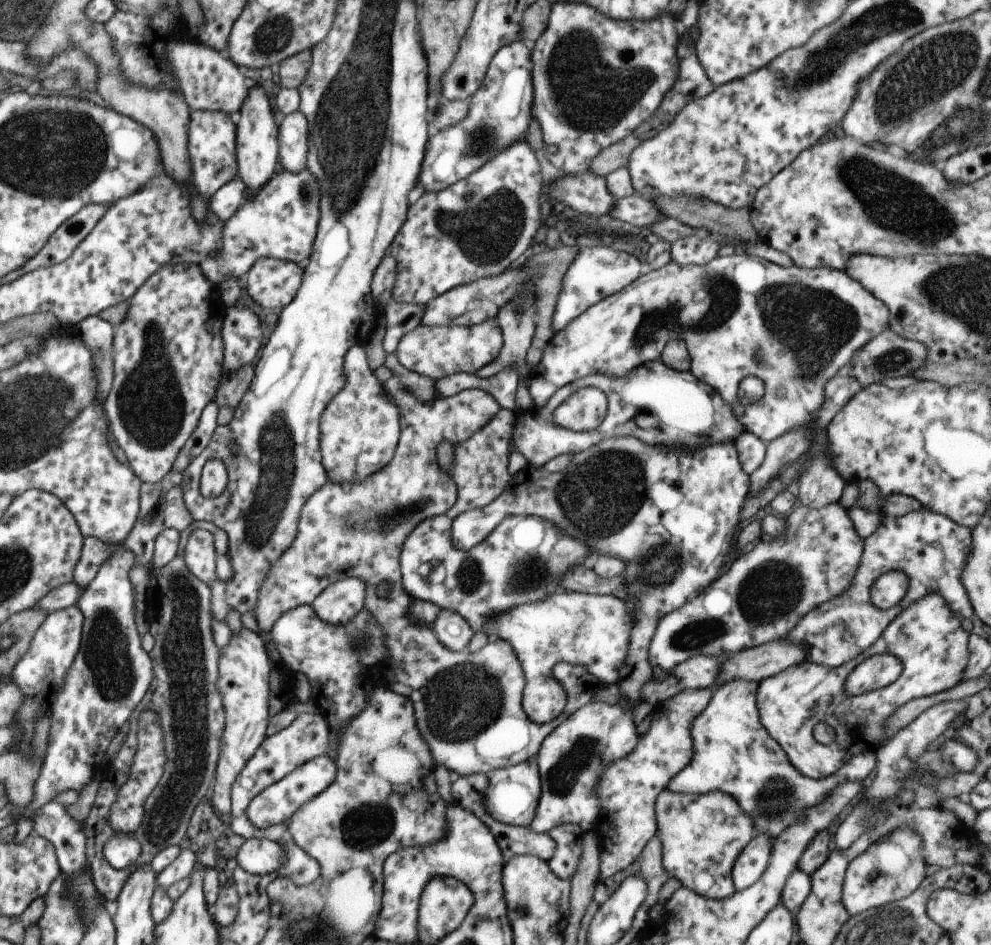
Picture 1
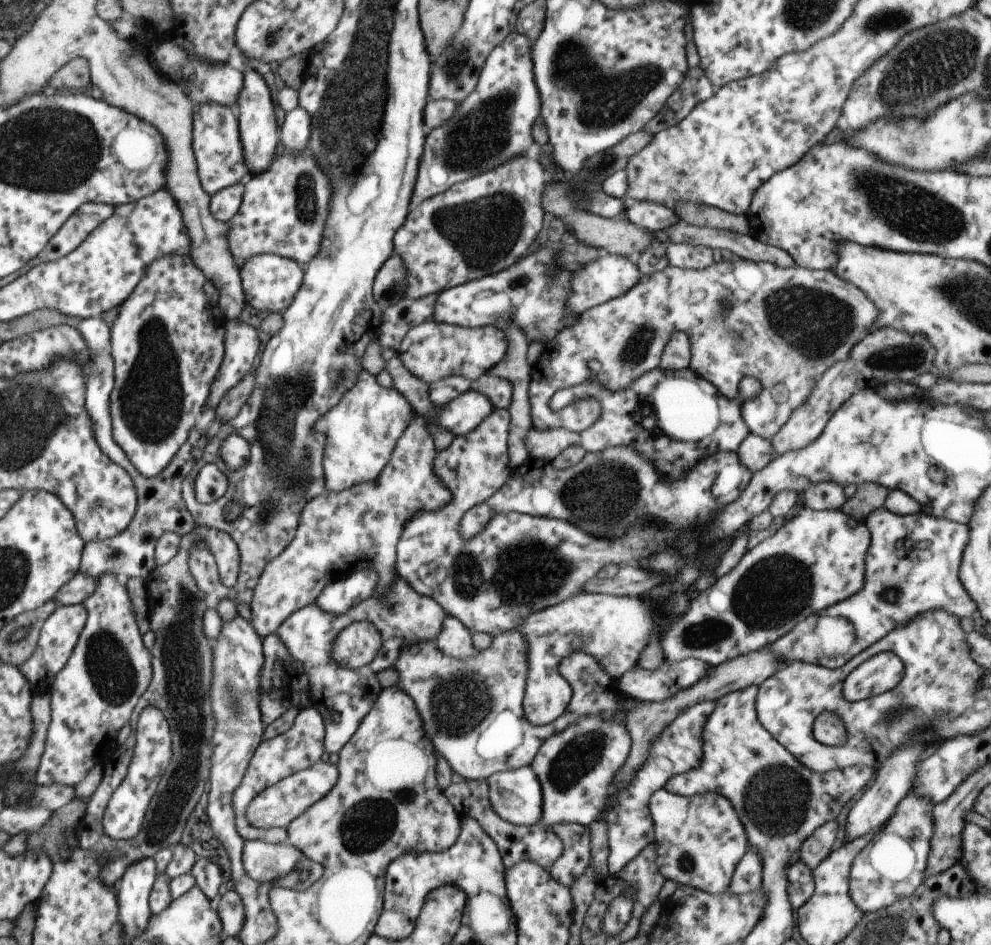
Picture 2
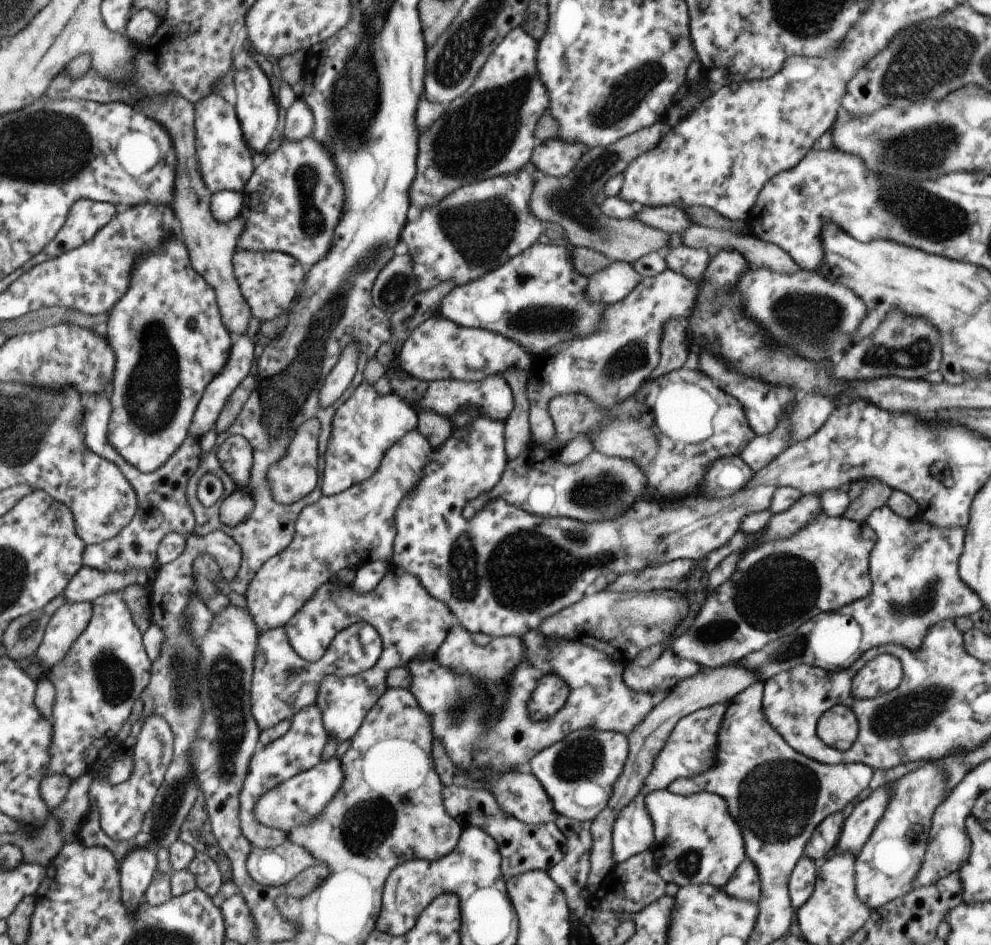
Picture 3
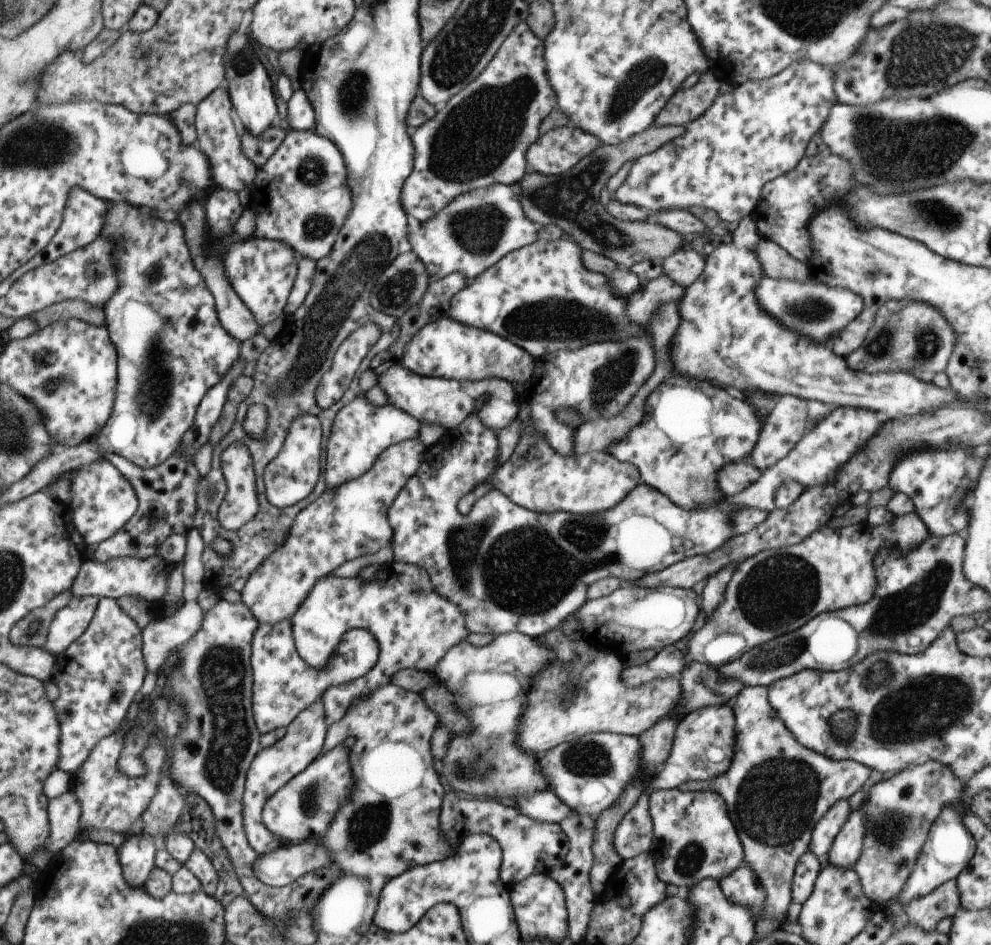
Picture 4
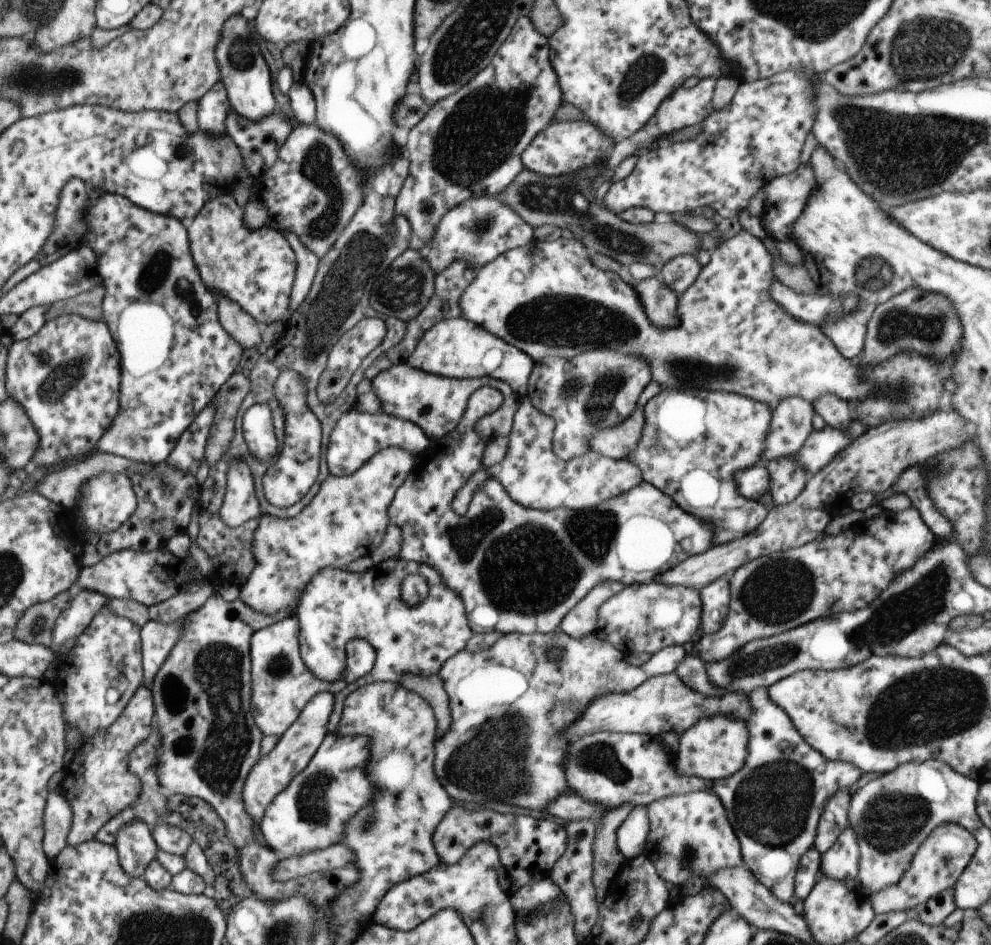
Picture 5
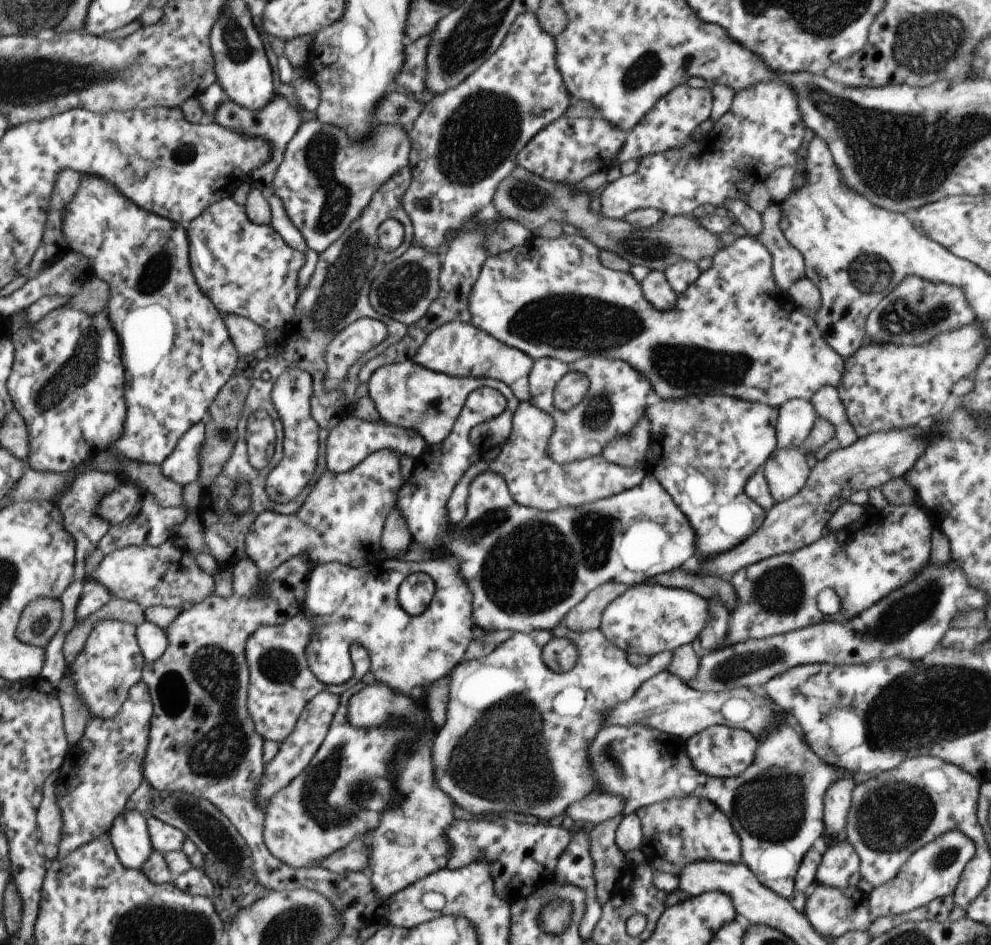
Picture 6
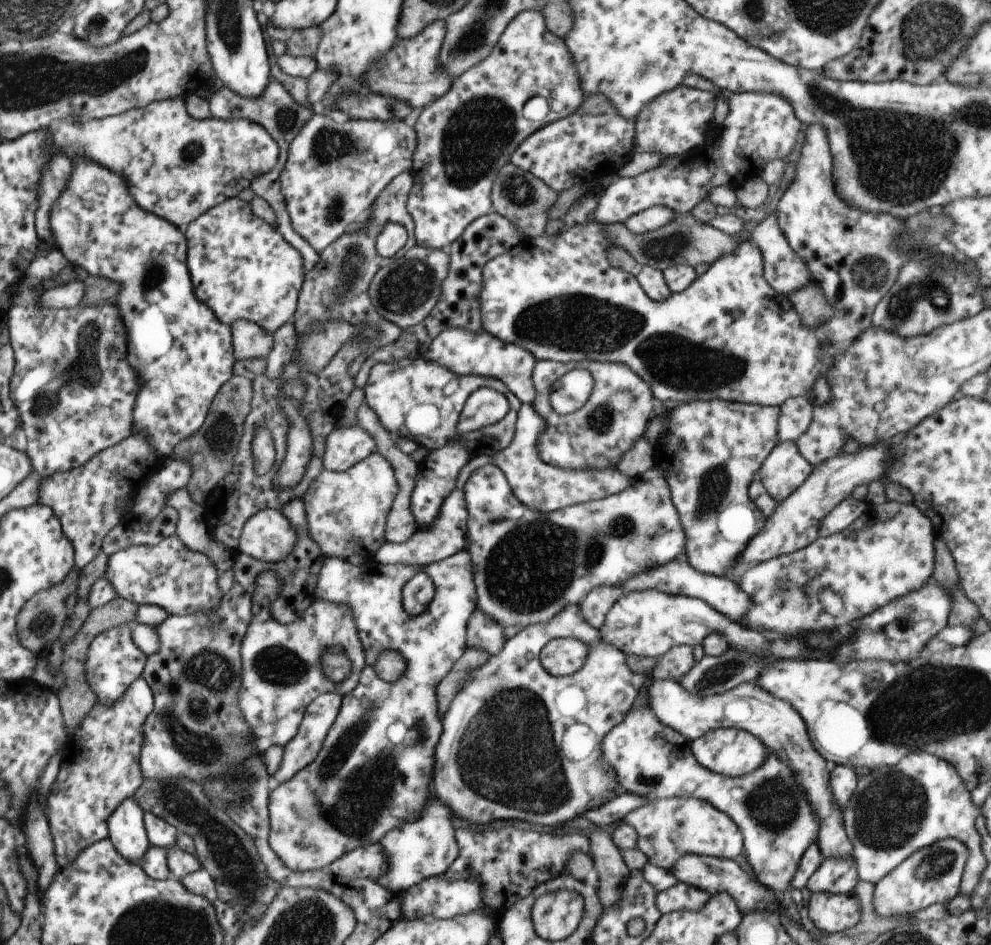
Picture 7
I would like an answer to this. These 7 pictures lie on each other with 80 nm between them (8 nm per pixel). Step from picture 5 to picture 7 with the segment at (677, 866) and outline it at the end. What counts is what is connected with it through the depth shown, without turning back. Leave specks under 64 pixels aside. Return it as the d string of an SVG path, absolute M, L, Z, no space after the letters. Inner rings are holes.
M695 797L657 799L628 812L622 820L636 832L636 847L659 868L670 866L684 854L707 855L736 861L742 854L742 834L728 814Z

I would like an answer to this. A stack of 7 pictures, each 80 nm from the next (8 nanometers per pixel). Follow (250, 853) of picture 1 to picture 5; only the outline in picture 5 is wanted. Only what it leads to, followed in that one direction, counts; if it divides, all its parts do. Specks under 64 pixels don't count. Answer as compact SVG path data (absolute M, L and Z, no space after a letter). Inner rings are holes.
M335 843L326 849L305 853L298 857L279 859L274 868L274 879L283 882L293 877L314 872L343 868L354 862L354 854L345 843Z

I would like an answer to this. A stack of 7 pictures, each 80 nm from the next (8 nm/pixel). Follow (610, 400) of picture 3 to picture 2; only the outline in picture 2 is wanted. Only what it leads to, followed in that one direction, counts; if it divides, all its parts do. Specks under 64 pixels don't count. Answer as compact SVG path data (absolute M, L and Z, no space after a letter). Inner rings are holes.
M735 257L730 260L713 262L707 268L701 270L680 269L668 264L659 272L654 272L649 276L640 275L639 280L625 294L584 310L579 316L576 316L576 322L571 327L559 331L552 341L544 344L528 384L528 401L530 404L532 428L535 431L551 431L551 416L547 416L547 404L551 396L554 395L554 392L559 389L571 388L581 383L597 383L610 393L616 393L627 388L636 378L657 368L662 347L666 343L667 337L672 332L683 329L683 332L689 337L690 342L691 370L707 379L726 399L738 398L738 384L743 377L753 377L759 381L761 388L757 398L741 402L739 404L739 414L750 433L769 441L779 428L785 424L791 411L794 408L800 407L800 404L804 403L805 399L808 399L809 391L812 390L814 382L823 374L823 371L827 370L838 360L843 360L848 355L849 349L857 341L861 340L867 332L871 331L872 322L877 319L877 316L876 306L858 288L855 288L855 286L847 281L842 281L830 269L817 270L797 266L782 269L771 263L753 262Z

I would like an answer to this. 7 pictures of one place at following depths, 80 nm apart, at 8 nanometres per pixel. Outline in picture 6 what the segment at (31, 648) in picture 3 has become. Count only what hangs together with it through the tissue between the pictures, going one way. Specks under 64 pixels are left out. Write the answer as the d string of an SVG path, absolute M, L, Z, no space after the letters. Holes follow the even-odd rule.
M51 597L31 600L22 610L16 625L16 637L29 646L47 646L61 622L61 602Z

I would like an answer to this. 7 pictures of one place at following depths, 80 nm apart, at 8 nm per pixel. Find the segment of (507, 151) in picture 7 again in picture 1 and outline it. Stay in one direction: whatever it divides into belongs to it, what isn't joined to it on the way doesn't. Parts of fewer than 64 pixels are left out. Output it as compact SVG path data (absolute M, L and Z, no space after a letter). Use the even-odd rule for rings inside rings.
M518 40L497 48L492 60L489 60L488 68L485 68L485 77L481 82L481 86L468 99L469 112L465 116L465 120L462 120L459 124L453 124L449 128L439 130L437 134L433 134L428 139L426 143L427 150L425 150L425 156L423 156L423 162L421 162L421 174L419 174L419 184L421 184L421 188L424 191L438 192L443 188L447 188L447 186L469 176L471 172L489 162L497 152L505 150L513 142L524 140L529 118L532 118L531 102L533 91L530 66L529 44L524 44L521 40Z

